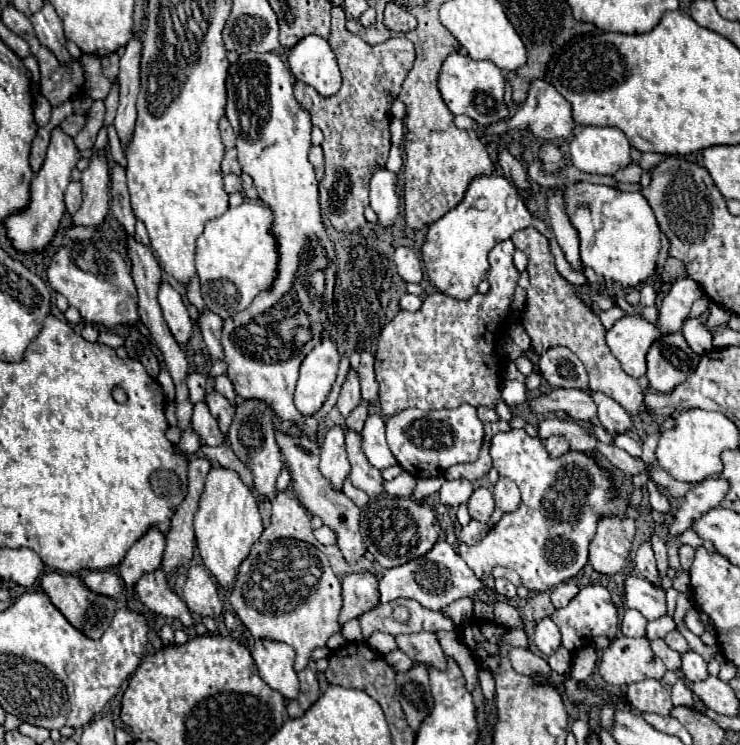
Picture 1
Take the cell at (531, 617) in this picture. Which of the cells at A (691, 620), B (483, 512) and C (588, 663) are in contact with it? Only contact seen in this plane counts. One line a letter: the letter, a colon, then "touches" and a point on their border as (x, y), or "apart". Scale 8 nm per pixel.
A: apart
B: apart
C: apart

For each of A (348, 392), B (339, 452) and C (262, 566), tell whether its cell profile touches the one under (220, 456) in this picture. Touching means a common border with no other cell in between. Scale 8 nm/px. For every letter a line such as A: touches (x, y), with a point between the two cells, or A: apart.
A: apart
B: apart
C: apart

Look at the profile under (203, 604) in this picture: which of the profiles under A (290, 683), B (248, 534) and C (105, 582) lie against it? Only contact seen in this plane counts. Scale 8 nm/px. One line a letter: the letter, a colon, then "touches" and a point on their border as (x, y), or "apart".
A: apart
B: touches (210, 573)
C: apart

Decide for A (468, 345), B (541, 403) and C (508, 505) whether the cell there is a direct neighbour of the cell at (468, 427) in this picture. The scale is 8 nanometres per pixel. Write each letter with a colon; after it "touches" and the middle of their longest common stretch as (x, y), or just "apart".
A: touches (432, 409)
B: apart
C: apart

